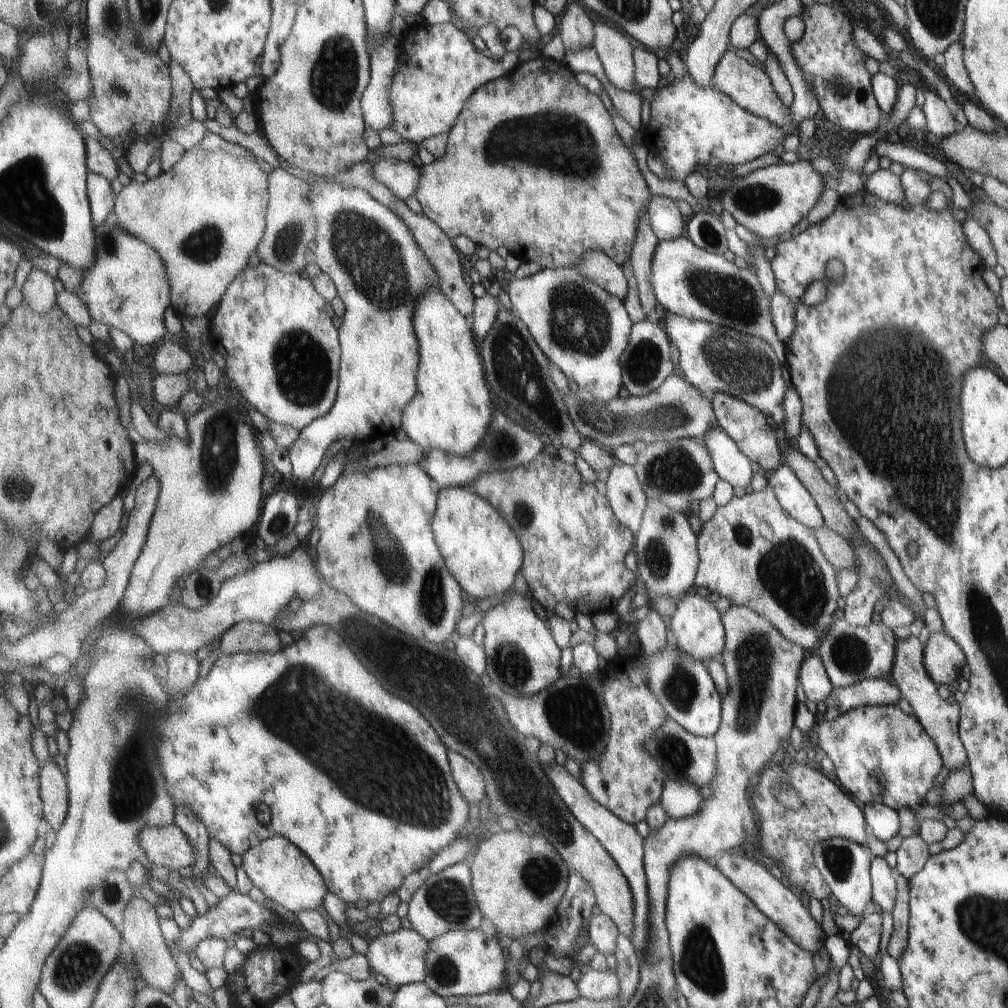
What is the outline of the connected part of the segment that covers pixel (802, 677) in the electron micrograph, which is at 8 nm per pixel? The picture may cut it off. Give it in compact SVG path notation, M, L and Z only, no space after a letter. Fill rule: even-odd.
M814 651L805 654L799 668L798 683L801 684L807 700L813 703L825 700L825 696L831 693L831 684Z

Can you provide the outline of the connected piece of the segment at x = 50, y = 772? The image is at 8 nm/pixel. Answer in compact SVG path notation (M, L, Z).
M53 760L49 764L41 765L40 792L45 802L44 816L49 820L51 828L55 828L55 832L58 832L68 819L70 793L68 778L65 776Z

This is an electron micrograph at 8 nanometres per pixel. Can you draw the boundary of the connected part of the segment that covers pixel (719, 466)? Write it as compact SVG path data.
M719 424L709 428L701 441L711 454L716 472L721 476L720 480L727 482L731 488L745 488L750 484L752 473L748 458Z

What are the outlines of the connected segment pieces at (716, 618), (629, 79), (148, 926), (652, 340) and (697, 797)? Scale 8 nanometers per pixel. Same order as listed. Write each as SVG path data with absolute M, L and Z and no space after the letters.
M694 591L677 600L677 611L668 620L668 625L673 630L679 648L693 660L707 664L713 658L721 658L725 651L725 628L719 610L715 608L714 597L703 598Z
M607 21L595 26L595 44L605 76L609 82L625 92L640 94L643 88L637 86L637 68L634 60L634 49L627 38L617 32L617 28Z
M136 895L125 910L125 930L123 936L129 942L131 950L135 952L134 965L137 966L138 976L148 985L163 990L165 993L173 994L177 982L183 980L183 972L177 963L174 953L168 948L167 940L163 935L160 919L155 912L155 906L152 906L139 895Z
M651 320L635 323L629 347L622 356L622 380L631 396L645 396L657 390L675 372L671 362L671 342L662 323L653 324Z
M666 779L660 804L669 814L670 819L687 818L697 814L705 799L701 796L700 788L689 780L675 781Z

